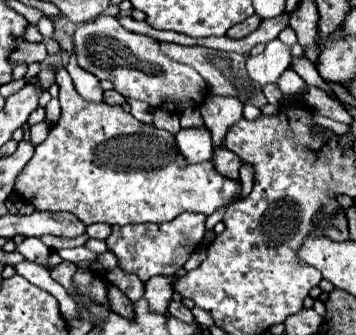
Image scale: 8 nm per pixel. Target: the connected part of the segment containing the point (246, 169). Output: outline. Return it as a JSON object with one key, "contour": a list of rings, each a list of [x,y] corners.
{"contour":[[[249,164],[242,165],[239,170],[239,180],[241,182],[242,190],[239,197],[232,200],[231,203],[235,203],[245,197],[247,197],[253,189],[254,185],[251,185],[252,166]]]}

